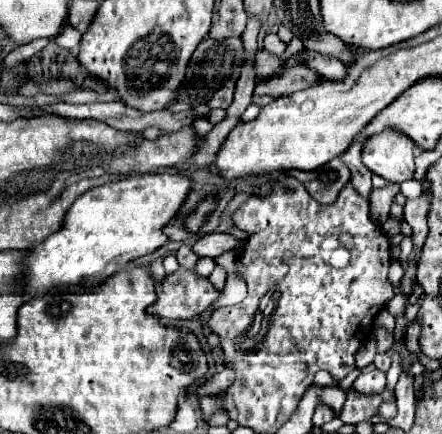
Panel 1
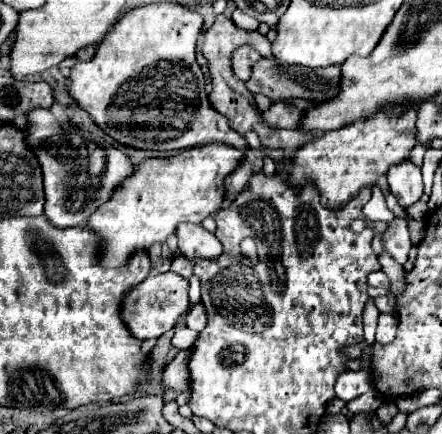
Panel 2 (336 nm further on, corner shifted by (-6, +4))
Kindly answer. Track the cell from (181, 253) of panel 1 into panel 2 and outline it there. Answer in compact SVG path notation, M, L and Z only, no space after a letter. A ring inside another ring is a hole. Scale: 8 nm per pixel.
M177 256L171 260L171 270L183 278L189 278L193 276L193 264L195 264L193 260L183 260L181 256Z

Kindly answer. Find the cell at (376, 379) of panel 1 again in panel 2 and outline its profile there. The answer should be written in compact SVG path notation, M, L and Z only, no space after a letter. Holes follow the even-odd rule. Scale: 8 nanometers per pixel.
M345 370L341 372L341 376L337 378L337 384L335 384L335 394L337 398L349 402L365 392L373 392L373 382L371 382L371 372L369 370L357 370L357 372L351 372L351 370Z

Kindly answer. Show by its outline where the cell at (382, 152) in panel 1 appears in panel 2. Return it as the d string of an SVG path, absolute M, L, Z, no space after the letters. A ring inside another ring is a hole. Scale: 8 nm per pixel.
M409 160L391 166L387 172L387 180L389 180L389 190L395 194L395 198L403 208L415 204L423 194L421 168L417 168Z

